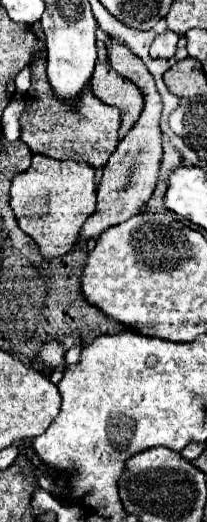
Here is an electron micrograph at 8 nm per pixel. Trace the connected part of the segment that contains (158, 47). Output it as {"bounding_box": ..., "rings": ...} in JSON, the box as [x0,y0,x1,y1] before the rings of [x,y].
{"bounding_box":[150,31,180,59],"rings":[[[172,31],[156,35],[156,39],[150,45],[150,57],[154,57],[154,59],[170,59],[170,57],[174,57],[178,37],[180,35],[172,33]]]}

